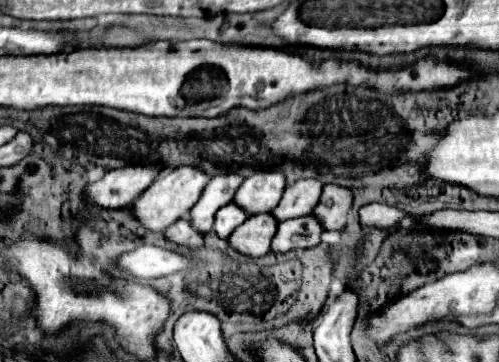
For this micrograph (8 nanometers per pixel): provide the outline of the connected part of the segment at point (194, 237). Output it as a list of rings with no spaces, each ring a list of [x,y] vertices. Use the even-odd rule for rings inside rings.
[[[181,218],[177,220],[175,224],[171,224],[167,230],[165,230],[165,236],[177,244],[183,244],[183,246],[189,246],[189,248],[197,248],[197,246],[203,246],[205,242],[205,236],[201,232],[197,232],[189,220]]]

